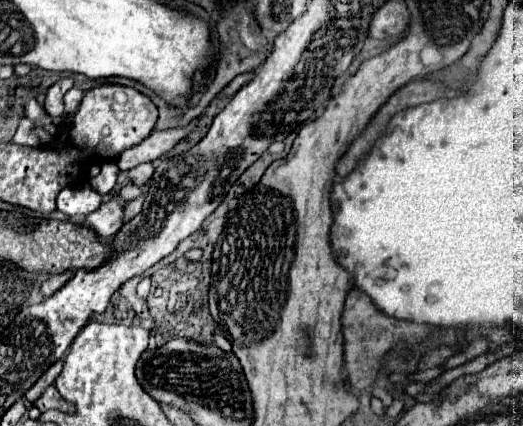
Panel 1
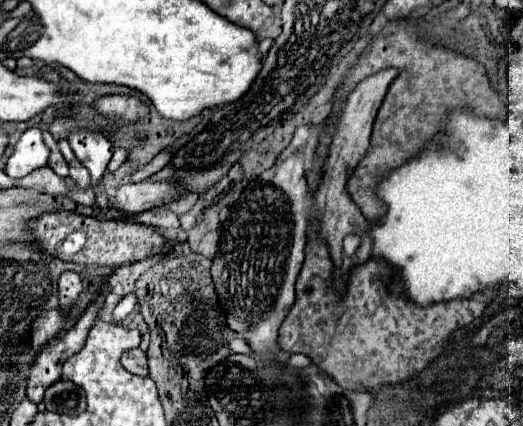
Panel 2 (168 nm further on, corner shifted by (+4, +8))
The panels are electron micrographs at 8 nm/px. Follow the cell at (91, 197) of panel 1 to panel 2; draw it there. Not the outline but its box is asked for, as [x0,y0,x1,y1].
[64,126,112,192]

